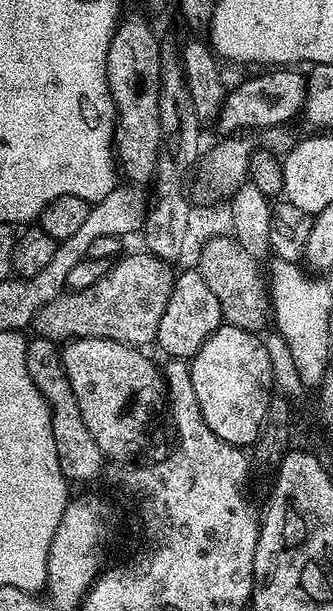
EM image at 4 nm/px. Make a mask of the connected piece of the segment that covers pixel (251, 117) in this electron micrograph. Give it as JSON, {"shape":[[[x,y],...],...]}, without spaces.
{"shape":[[[267,69],[264,75],[255,75],[252,79],[247,79],[244,83],[239,83],[234,88],[228,90],[227,96],[223,98],[223,108],[217,120],[217,127],[223,130],[222,134],[227,137],[236,133],[262,133],[268,127],[282,127],[290,124],[290,119],[294,115],[298,116],[303,110],[307,100],[307,75],[299,72],[299,69]]]}

